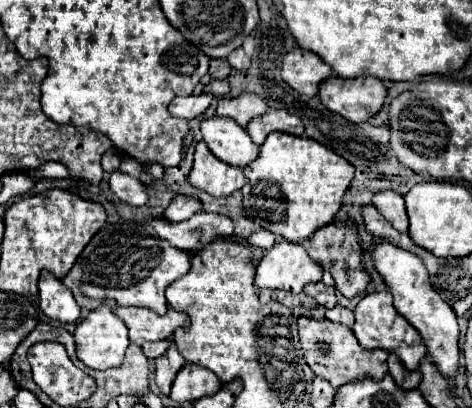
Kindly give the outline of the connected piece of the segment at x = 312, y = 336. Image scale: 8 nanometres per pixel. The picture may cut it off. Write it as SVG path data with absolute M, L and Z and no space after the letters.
M299 316L299 342L301 342L303 358L309 364L309 368L315 372L315 376L321 376L335 388L339 388L341 384L347 384L347 382L355 382L363 376L381 380L387 374L389 352L361 348L361 344L357 344L357 338L353 336L351 328L345 324Z

